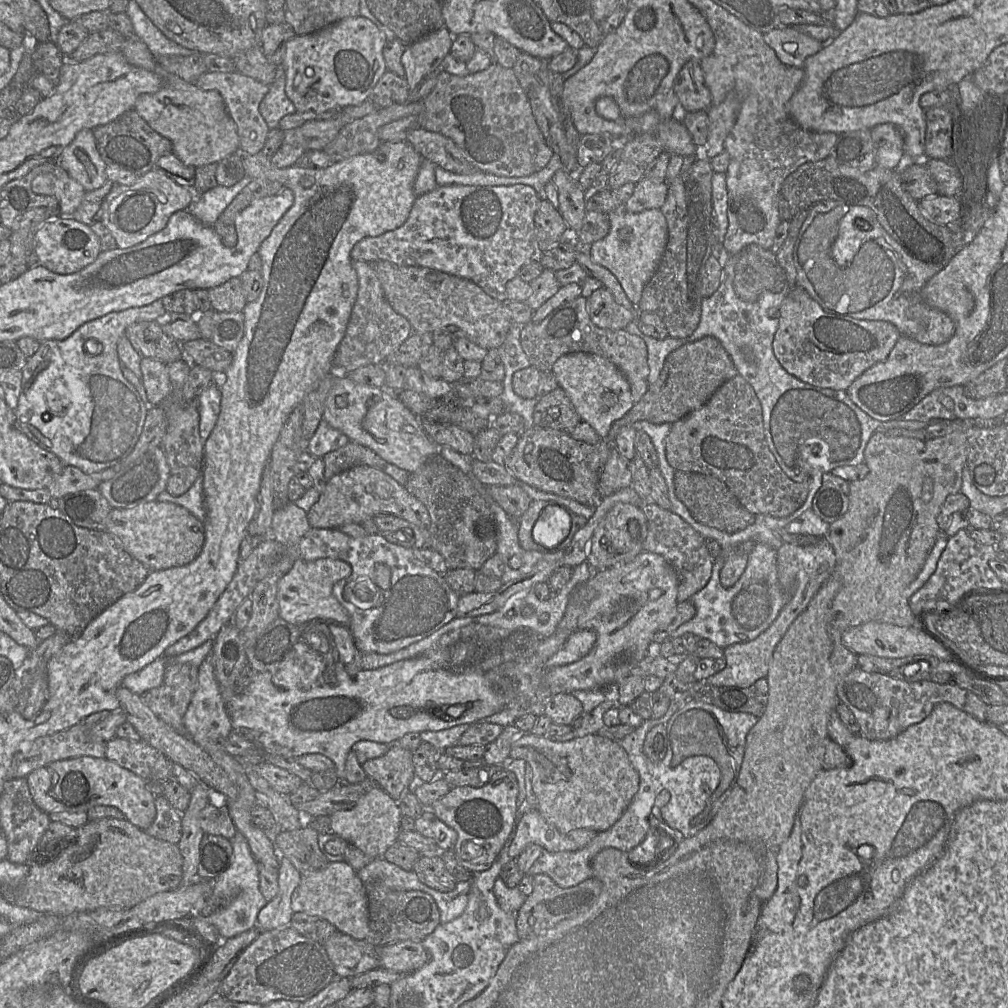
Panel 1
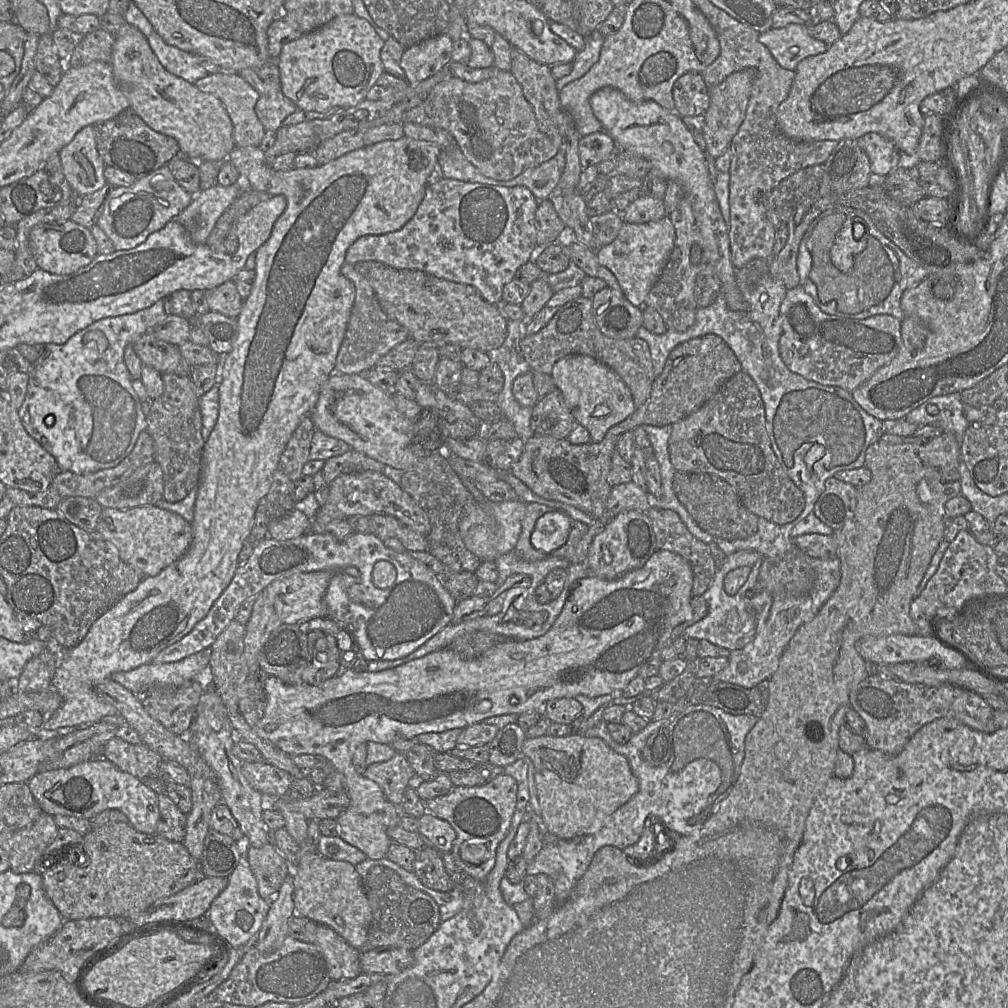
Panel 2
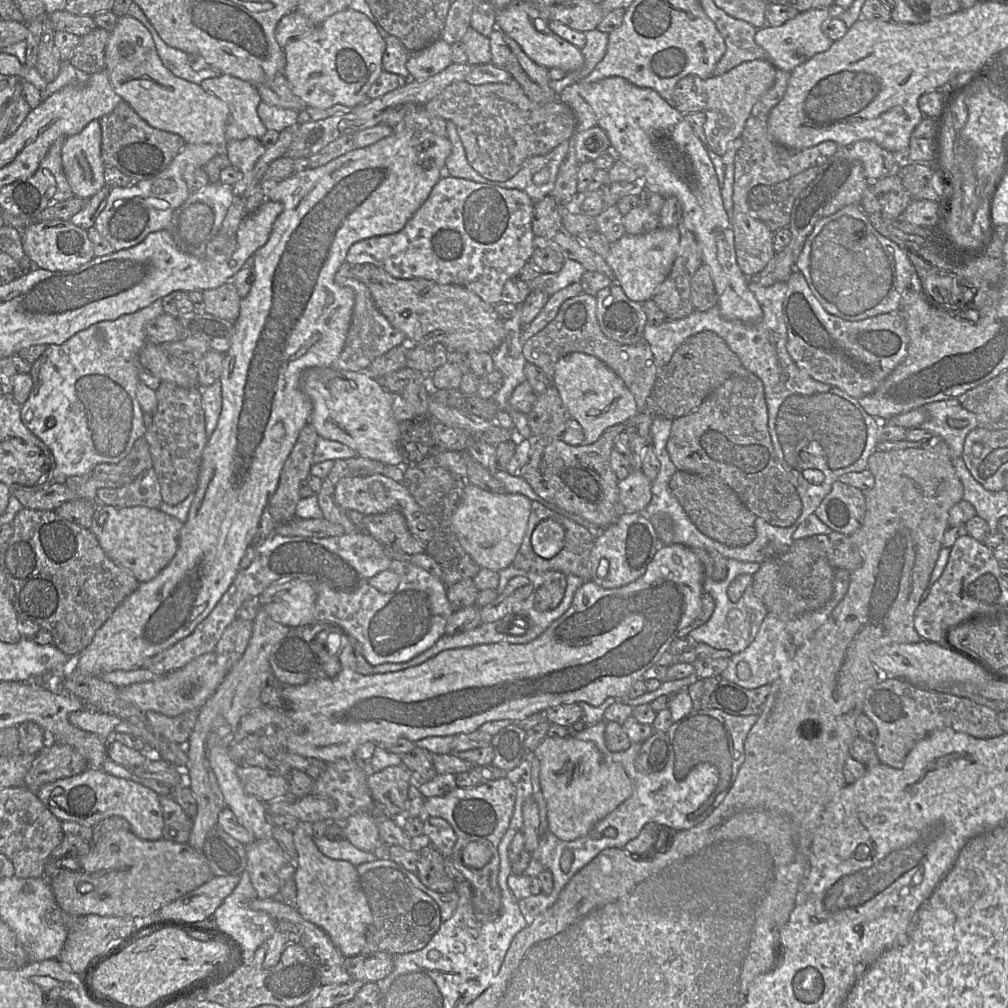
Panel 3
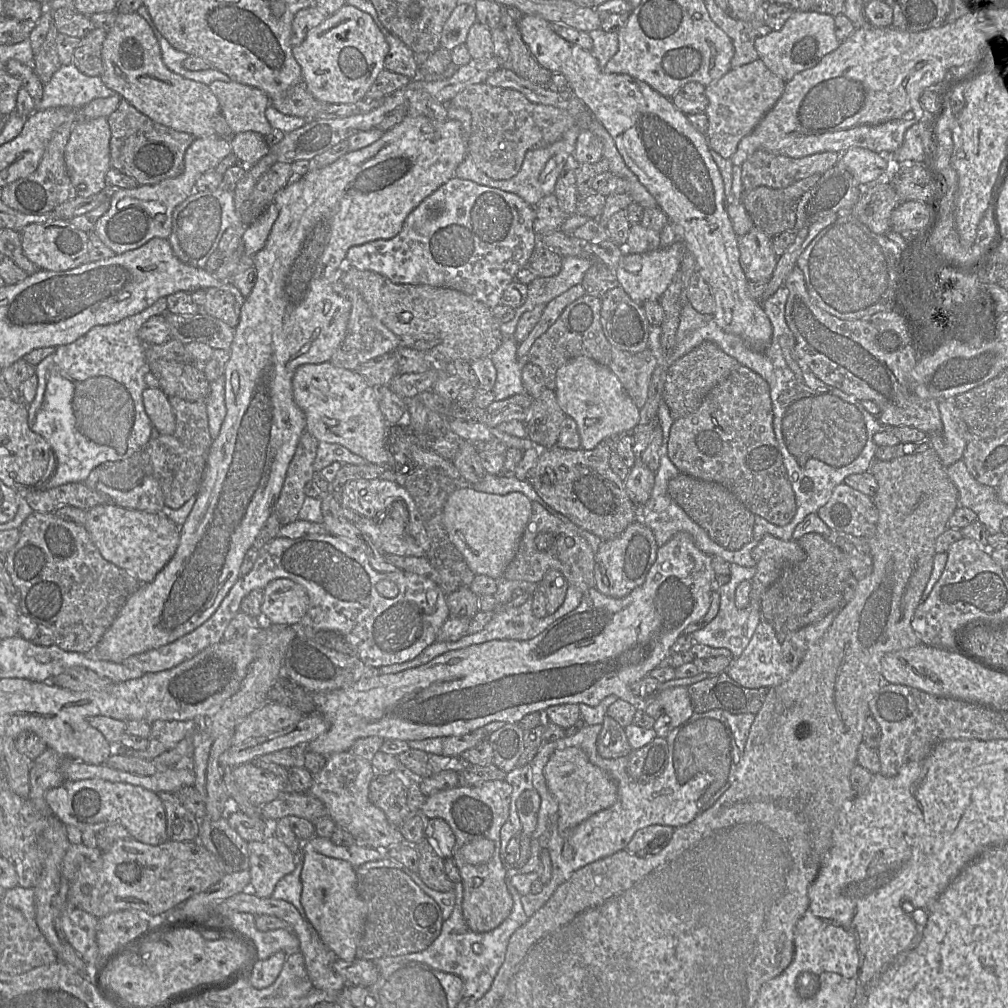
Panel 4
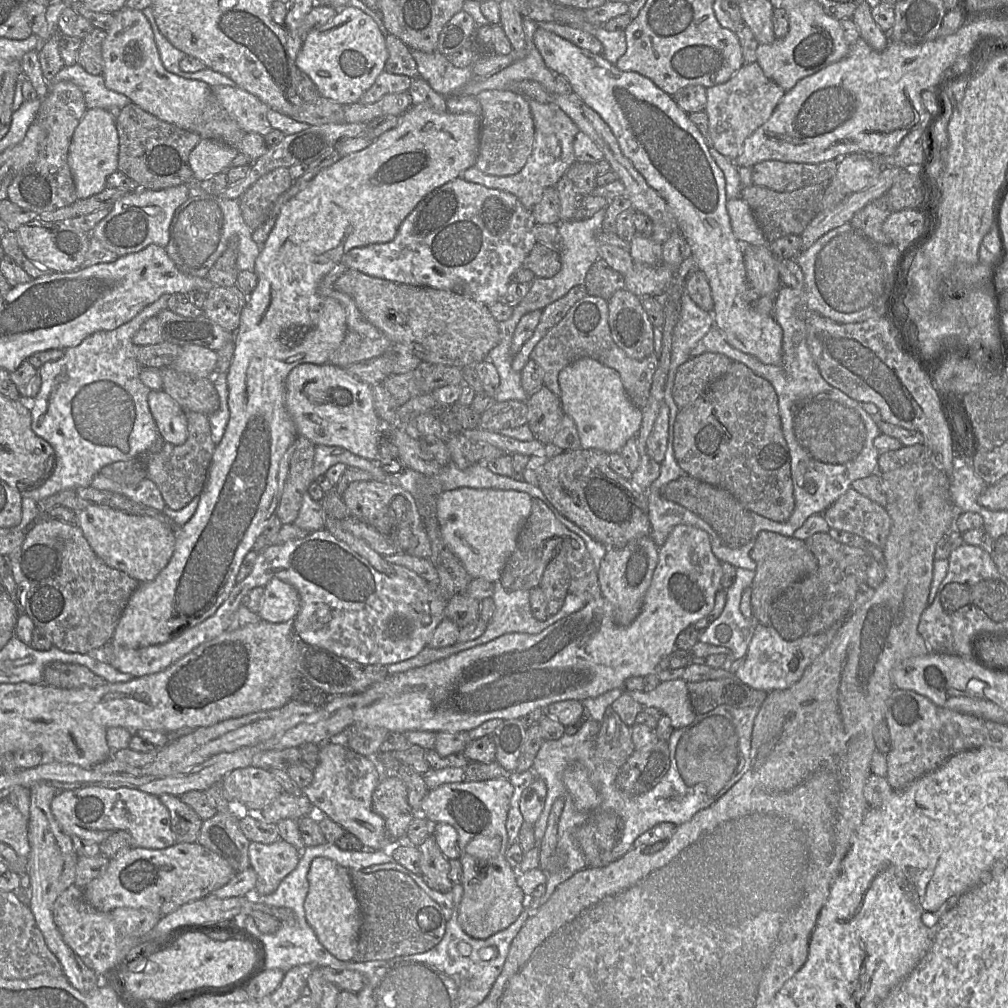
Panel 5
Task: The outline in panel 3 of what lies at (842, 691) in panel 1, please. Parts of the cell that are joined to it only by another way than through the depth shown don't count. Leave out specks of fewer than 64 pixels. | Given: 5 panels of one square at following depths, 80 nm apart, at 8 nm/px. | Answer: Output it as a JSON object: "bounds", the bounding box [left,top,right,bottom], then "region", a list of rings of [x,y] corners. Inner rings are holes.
{"bounds":[862,678,1004,768],"region":[[[885,678],[866,694],[862,713],[875,724],[877,737],[873,742],[880,763],[899,768],[913,746],[930,733],[950,728],[975,738],[993,738],[1004,733],[997,721],[997,712],[973,700],[947,692],[929,691],[911,683]]]}

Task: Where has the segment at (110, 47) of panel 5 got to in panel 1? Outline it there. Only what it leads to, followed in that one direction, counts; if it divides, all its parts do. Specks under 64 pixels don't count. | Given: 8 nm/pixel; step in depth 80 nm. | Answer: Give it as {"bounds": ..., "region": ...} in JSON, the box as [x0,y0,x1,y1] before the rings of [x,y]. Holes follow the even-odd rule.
{"bounds":[120,36,239,167],"region":[[[136,36],[126,38],[120,52],[129,64],[151,71],[162,79],[162,87],[155,93],[141,94],[136,99],[134,109],[154,131],[171,141],[172,153],[185,165],[199,167],[211,163],[218,163],[227,156],[239,152],[239,137],[236,124],[229,116],[219,92],[214,90],[201,90],[195,83],[186,82],[180,77],[167,72],[158,64],[157,59],[147,45]]]}

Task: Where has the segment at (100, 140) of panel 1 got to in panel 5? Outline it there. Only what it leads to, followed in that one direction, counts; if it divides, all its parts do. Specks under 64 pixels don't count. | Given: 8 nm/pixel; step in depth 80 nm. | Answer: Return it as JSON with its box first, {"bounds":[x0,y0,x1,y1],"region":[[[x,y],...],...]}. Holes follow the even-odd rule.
{"bounds":[115,103,202,190],"region":[[[130,103],[115,118],[119,139],[117,170],[135,181],[140,189],[161,190],[182,184],[196,186],[189,155],[202,137],[164,122]]]}

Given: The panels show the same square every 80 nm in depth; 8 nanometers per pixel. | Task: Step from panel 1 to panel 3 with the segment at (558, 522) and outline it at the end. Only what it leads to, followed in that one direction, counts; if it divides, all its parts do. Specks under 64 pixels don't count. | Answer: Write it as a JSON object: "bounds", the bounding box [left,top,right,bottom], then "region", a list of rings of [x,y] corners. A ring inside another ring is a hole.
{"bounds":[531,519,565,559],"region":[[[552,519],[541,521],[531,537],[532,548],[544,559],[553,558],[564,546],[565,530],[561,524]]]}

